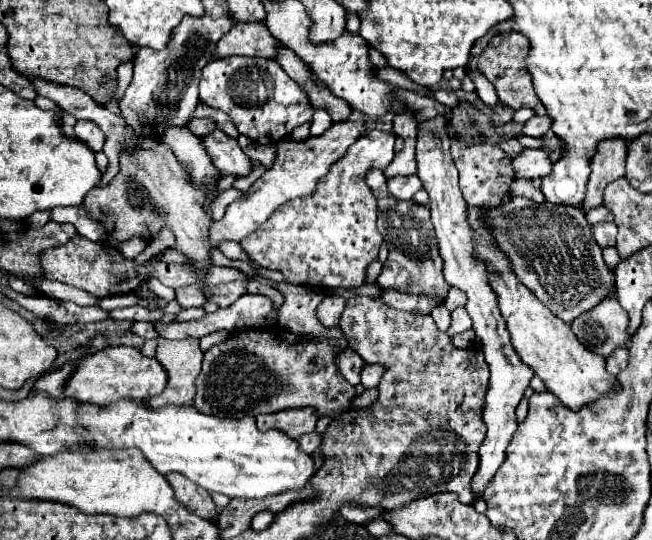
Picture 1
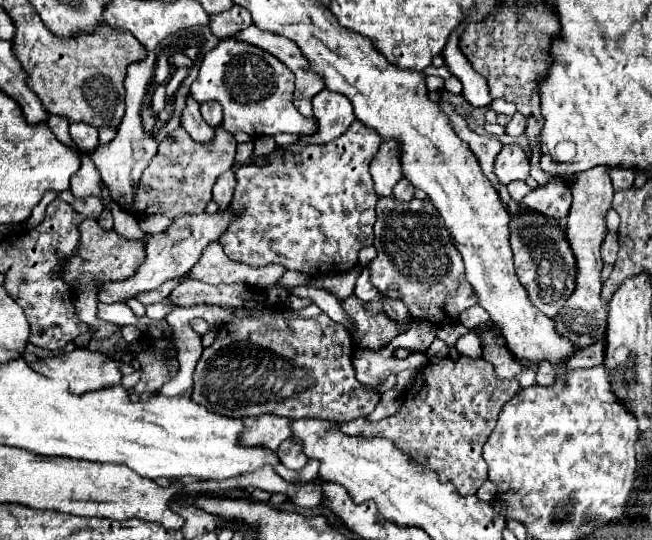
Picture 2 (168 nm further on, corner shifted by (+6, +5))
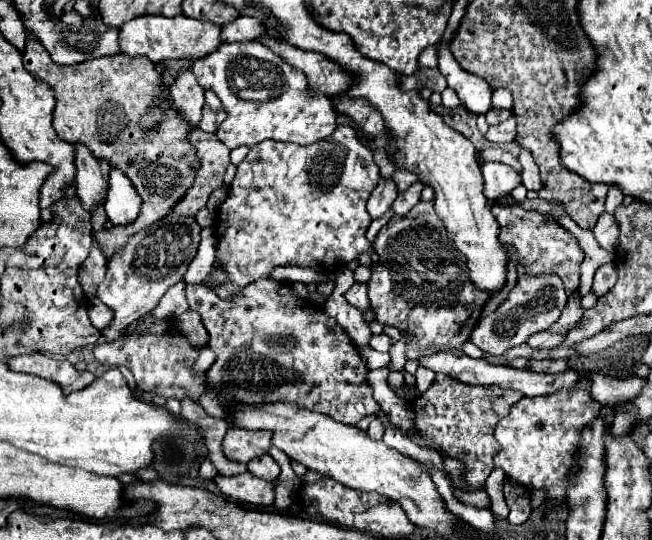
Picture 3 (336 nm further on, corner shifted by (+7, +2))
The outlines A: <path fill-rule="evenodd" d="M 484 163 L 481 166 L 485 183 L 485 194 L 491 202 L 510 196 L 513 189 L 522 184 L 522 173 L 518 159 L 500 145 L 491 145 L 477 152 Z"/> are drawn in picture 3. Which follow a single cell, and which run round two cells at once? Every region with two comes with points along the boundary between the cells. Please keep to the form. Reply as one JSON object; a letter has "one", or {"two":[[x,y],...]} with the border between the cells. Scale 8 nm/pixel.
{"A":{"two":[[484,162],[502,161],[510,163],[519,169]]}}

